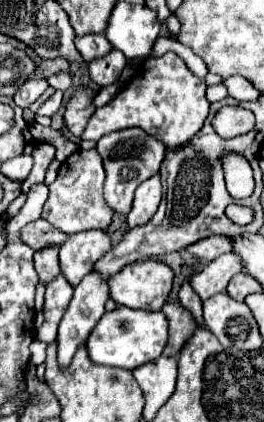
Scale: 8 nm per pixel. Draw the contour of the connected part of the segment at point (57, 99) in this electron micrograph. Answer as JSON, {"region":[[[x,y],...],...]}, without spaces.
{"region":[[[56,90],[56,92],[50,97],[45,104],[42,105],[42,108],[38,110],[38,114],[47,115],[51,117],[54,115],[60,108],[63,102],[63,91]]]}

